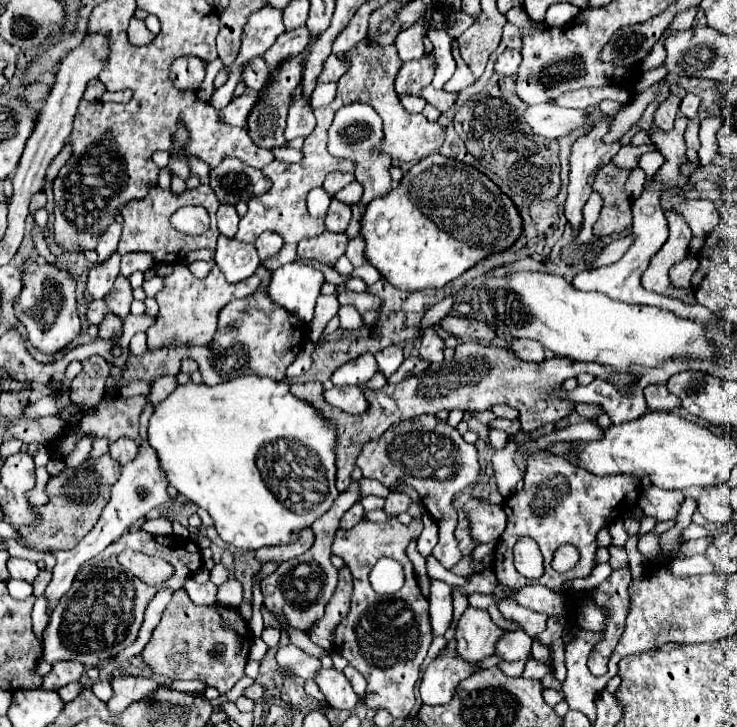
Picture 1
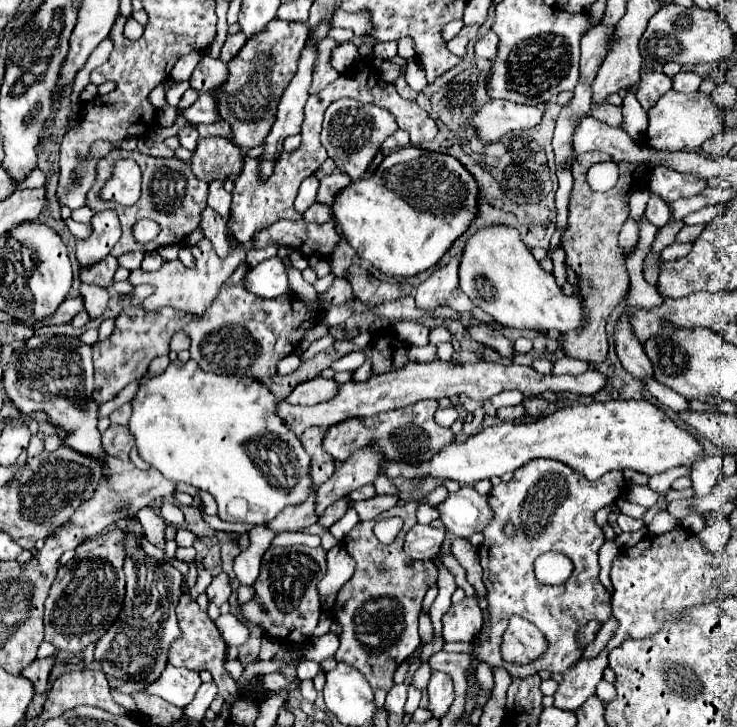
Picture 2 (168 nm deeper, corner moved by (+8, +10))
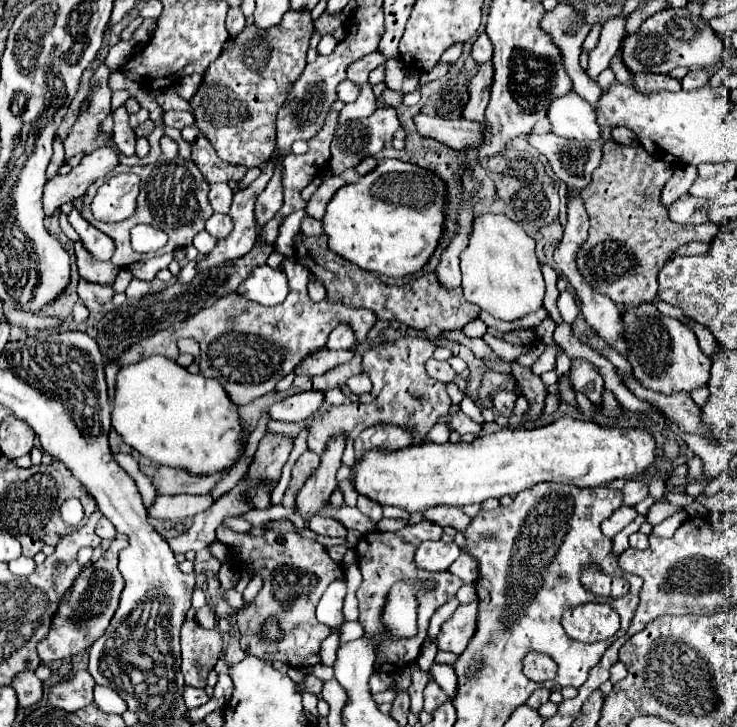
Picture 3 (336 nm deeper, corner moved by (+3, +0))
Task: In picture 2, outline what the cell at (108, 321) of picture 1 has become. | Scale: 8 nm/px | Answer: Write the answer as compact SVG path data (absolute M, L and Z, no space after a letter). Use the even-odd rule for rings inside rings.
M81 283L81 297L85 301L85 309L89 313L91 319L99 319L103 315L103 311L107 309L107 303L109 303L109 293L107 289L103 287L97 287L97 285L85 285Z

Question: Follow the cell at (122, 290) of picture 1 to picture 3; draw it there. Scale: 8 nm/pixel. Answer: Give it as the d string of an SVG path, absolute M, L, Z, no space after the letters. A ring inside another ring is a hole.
M80 241L74 243L74 253L76 253L78 273L80 273L82 279L92 281L92 283L102 283L102 285L112 285L114 283L114 277L118 275L118 269L110 261L94 259Z

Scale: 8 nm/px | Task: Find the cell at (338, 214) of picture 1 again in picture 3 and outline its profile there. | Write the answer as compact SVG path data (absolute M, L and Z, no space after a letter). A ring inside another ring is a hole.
M304 217L302 219L302 227L300 227L300 233L302 235L308 235L308 237L316 237L316 235L322 235L322 223L318 219L312 219L312 217Z

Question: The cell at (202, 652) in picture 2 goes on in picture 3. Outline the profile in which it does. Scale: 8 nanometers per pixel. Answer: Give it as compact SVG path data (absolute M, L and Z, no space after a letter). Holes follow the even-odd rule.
M194 619L182 627L182 675L186 685L204 687L210 669L222 655L222 635L218 629L202 629Z

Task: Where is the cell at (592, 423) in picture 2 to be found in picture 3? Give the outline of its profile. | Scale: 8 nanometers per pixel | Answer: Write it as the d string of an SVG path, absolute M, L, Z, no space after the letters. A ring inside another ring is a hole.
M562 417L538 429L502 429L490 435L476 437L472 443L416 443L398 451L366 451L354 465L350 483L358 495L364 495L380 505L394 505L408 513L426 511L438 505L462 507L468 503L482 503L486 499L500 499L504 495L518 495L536 483L564 483L576 487L600 487L614 479L634 477L648 471L658 457L658 445L648 431L602 427L594 421L578 421Z

